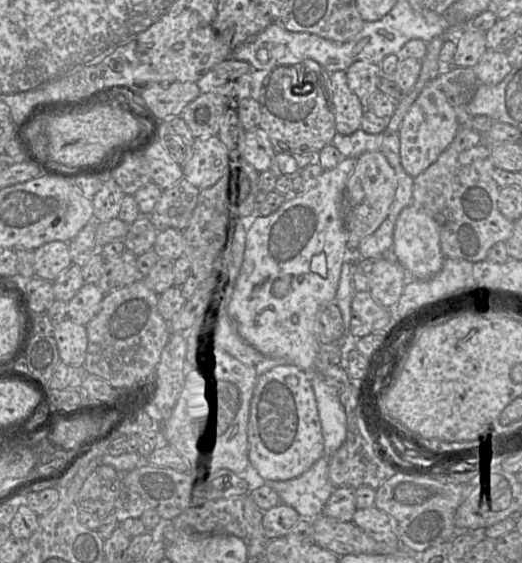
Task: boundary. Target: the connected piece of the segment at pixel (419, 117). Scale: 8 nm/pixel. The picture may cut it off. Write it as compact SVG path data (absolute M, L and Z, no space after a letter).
M436 78L427 83L405 114L398 130L400 161L412 178L423 173L450 146L459 131L459 116L445 94L436 87Z

